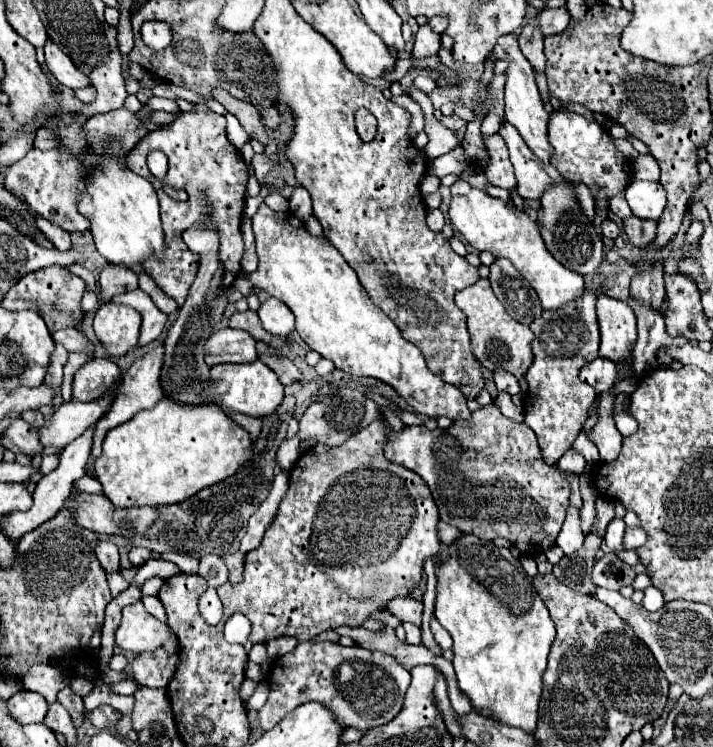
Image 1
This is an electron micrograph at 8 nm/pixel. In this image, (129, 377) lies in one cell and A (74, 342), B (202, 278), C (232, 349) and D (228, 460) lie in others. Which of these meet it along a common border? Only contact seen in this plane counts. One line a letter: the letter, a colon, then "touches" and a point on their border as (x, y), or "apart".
A: apart
B: touches (160, 370)
C: apart
D: touches (115, 427)

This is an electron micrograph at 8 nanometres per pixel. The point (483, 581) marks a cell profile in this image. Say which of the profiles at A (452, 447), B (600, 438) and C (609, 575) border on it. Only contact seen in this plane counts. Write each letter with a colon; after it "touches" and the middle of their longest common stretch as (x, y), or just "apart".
A: touches (478, 537)
B: apart
C: apart

